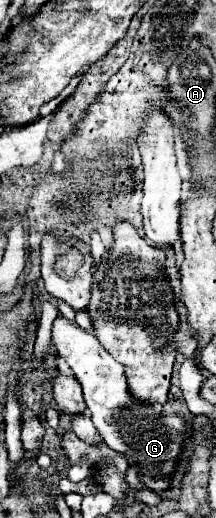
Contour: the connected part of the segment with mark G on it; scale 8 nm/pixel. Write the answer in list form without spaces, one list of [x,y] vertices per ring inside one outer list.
[[[57,316],[53,322],[53,346],[67,360],[75,378],[81,382],[91,420],[105,444],[129,456],[129,466],[139,472],[139,478],[147,488],[167,490],[169,474],[173,472],[173,466],[181,452],[185,420],[181,416],[175,416],[175,422],[155,420],[153,406],[139,404],[133,400],[133,396],[129,396],[121,364],[115,362],[113,356],[109,356],[99,344],[99,340],[91,332],[83,330],[77,322],[67,320],[65,316]]]

